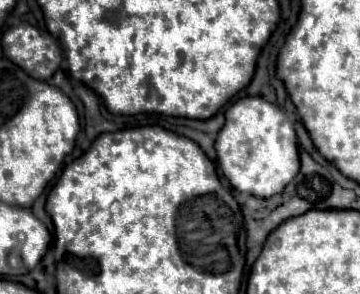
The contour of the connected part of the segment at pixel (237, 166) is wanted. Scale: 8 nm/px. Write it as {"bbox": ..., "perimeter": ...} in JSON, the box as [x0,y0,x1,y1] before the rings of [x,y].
{"bbox":[215,96,299,198],"perimeter":[[[261,96],[241,98],[227,108],[225,126],[219,130],[215,150],[217,162],[229,184],[239,192],[247,192],[259,198],[269,198],[283,192],[283,188],[299,170],[293,122],[277,104],[271,104]]]}

